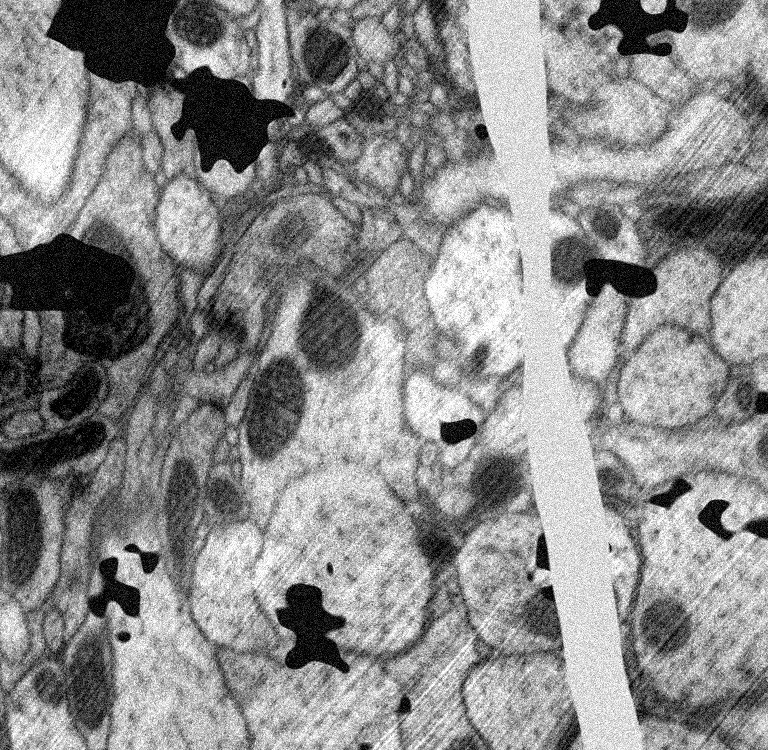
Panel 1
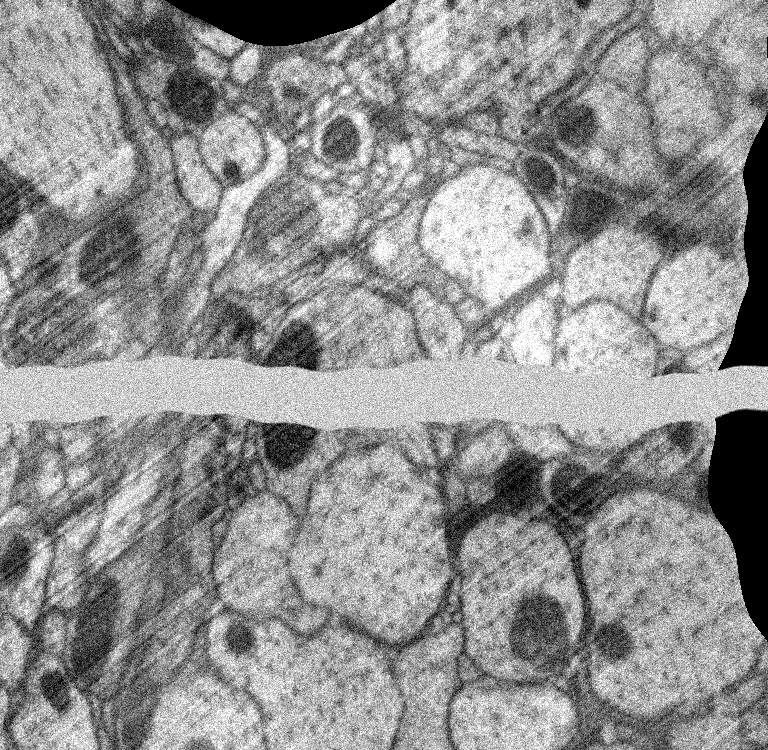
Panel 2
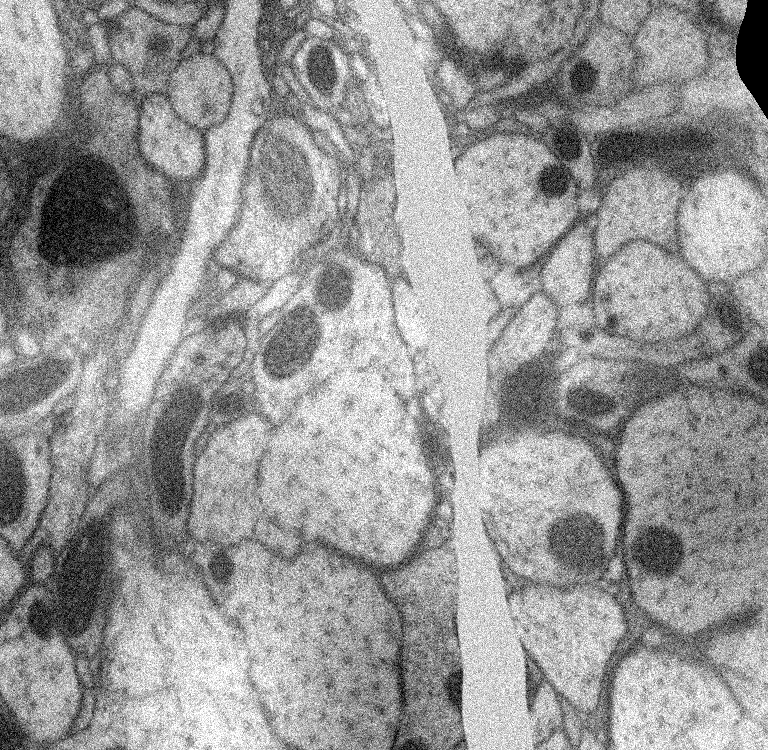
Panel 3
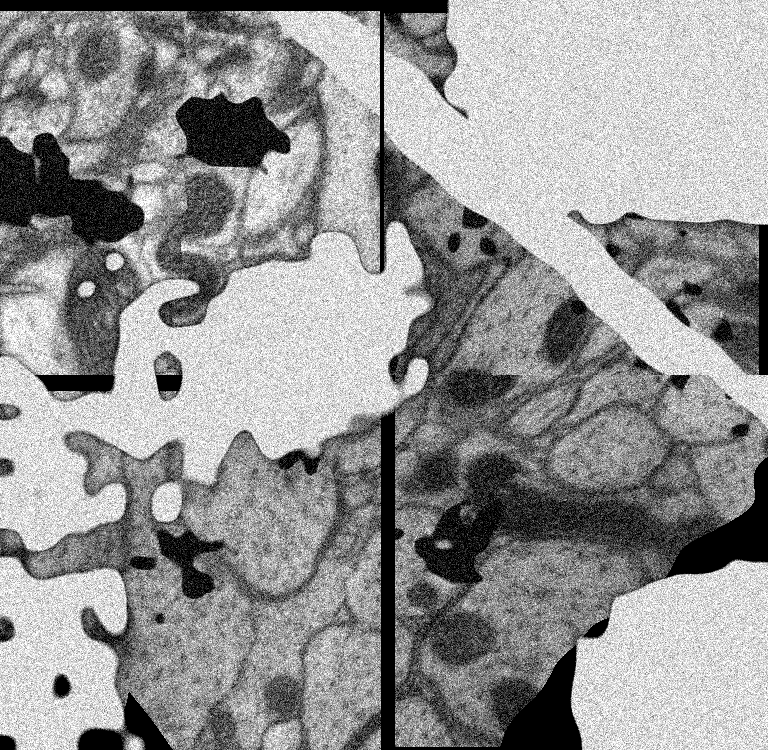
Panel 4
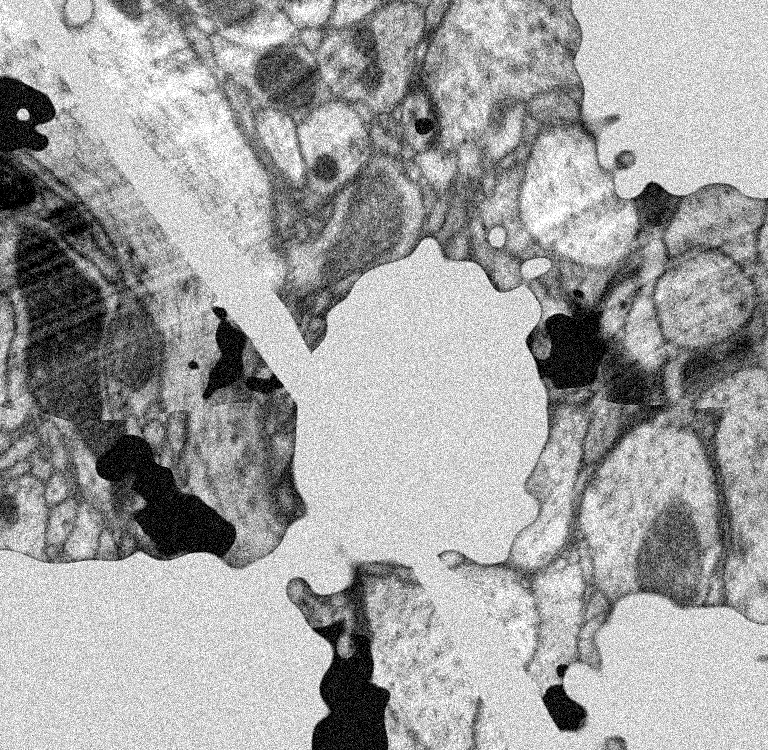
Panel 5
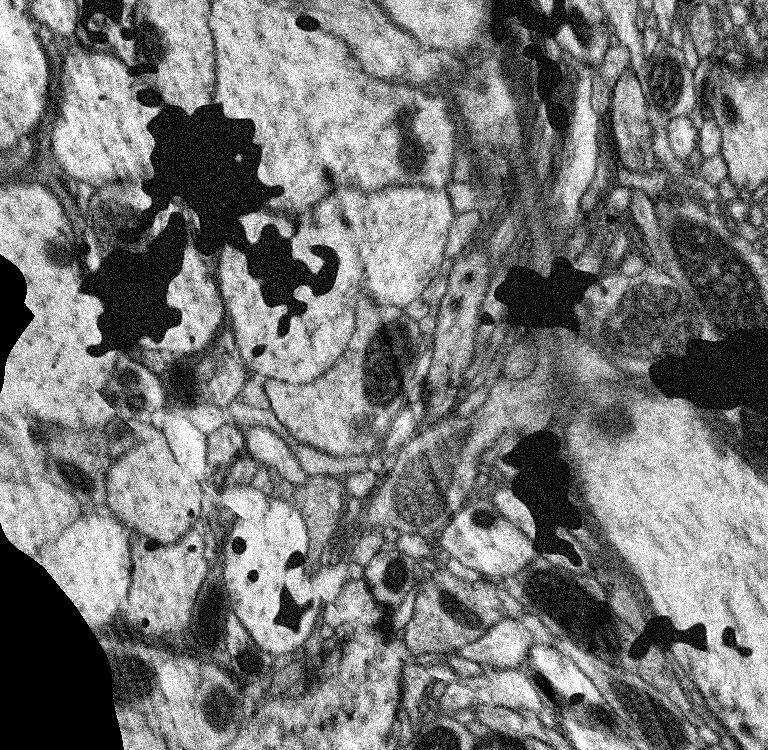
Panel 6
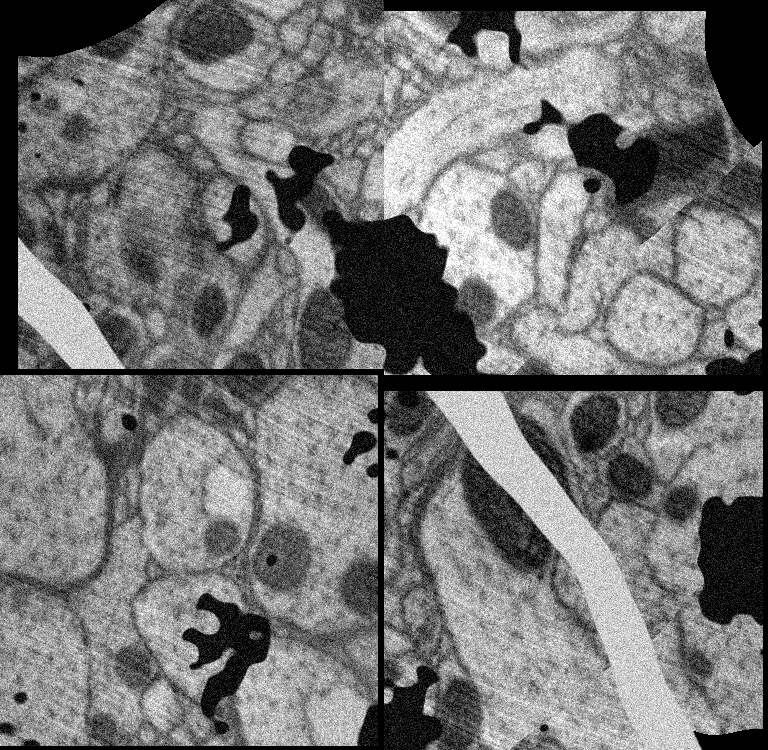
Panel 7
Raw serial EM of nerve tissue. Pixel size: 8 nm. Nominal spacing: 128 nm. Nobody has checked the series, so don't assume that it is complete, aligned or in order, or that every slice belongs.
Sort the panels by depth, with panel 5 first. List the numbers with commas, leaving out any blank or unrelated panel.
5, 6, 2, 3, 1, 7, 4

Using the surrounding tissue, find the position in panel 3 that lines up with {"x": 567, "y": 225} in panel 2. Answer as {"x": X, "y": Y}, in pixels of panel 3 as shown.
{"x": 595, "y": 171}

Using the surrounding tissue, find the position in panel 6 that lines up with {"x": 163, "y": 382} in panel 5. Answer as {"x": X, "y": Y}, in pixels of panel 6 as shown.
{"x": 599, "y": 310}

